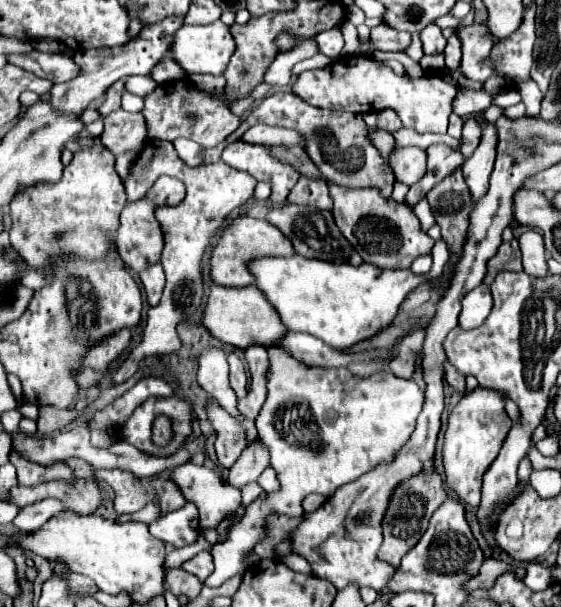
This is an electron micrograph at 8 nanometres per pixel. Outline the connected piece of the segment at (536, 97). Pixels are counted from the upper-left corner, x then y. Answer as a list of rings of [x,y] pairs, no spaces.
[[[531,78],[525,82],[519,82],[519,92],[523,96],[523,102],[527,104],[527,116],[539,116],[539,104],[541,104],[543,92],[537,88],[537,84]]]

